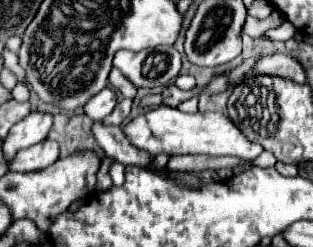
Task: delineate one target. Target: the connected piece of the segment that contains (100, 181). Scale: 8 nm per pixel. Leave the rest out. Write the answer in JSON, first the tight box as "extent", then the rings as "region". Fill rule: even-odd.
{"extent":[97,158,111,192],"region":[[[103,158],[103,160],[101,160],[101,168],[99,168],[99,172],[97,172],[97,192],[105,192],[105,190],[111,188],[109,166],[111,166],[111,158]]]}

